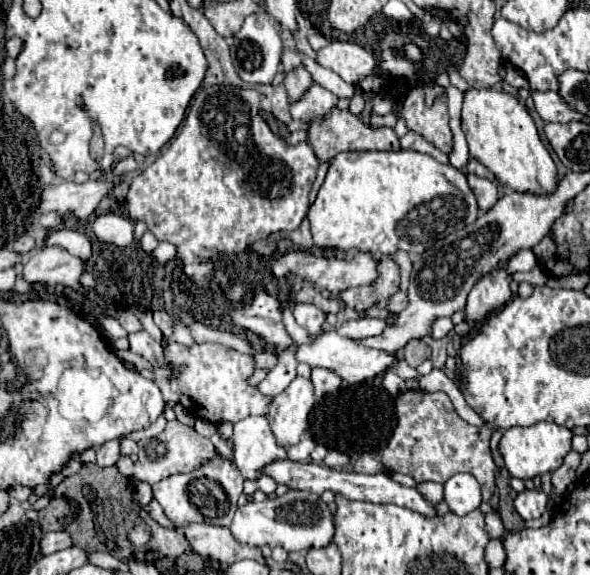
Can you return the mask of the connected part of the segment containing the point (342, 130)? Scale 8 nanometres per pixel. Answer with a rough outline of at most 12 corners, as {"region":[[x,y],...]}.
{"region":[[348,109],[308,121],[320,161],[342,151],[398,149],[388,127],[370,129]]}

